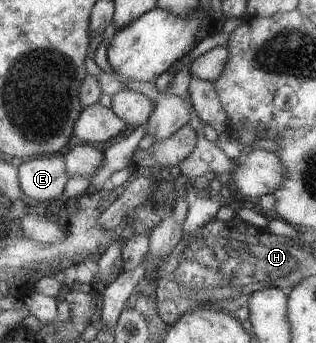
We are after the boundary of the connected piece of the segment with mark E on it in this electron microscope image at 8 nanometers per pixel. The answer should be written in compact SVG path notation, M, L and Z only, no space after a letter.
M64 155L28 158L18 165L18 181L22 194L29 200L56 200L65 191L70 176Z

